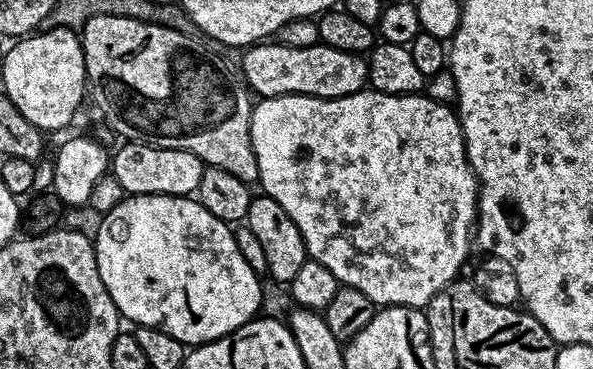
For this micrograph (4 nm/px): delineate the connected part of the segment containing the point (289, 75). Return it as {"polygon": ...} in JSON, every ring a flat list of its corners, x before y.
{"polygon":[[266,40,249,47,243,54,246,55,242,58,241,77,245,85,262,98,275,98,281,94,339,98,363,89,370,77,370,68,363,55,340,52,321,44,308,48,292,48,283,46,278,40]]}

